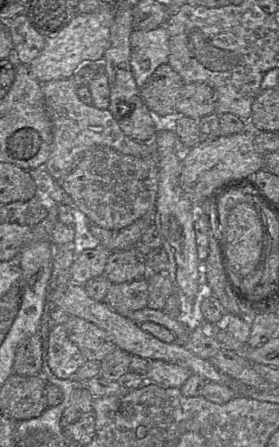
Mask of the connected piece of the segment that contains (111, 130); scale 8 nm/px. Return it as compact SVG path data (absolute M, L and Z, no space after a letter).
M71 78L41 83L45 110L52 126L52 150L44 169L54 180L62 180L79 163L84 153L93 147L106 146L122 154L139 158L155 158L155 140L137 142L124 134L109 109L99 109L84 104L77 95L77 87Z

